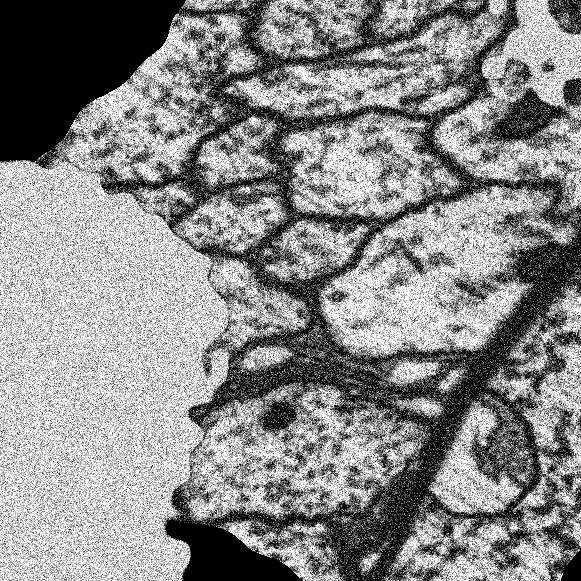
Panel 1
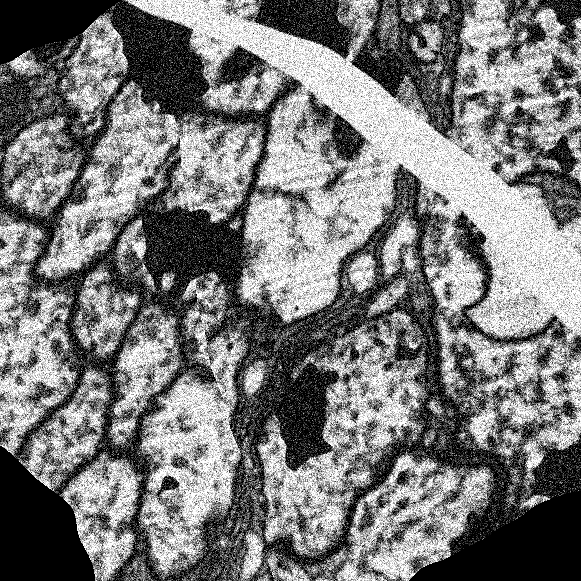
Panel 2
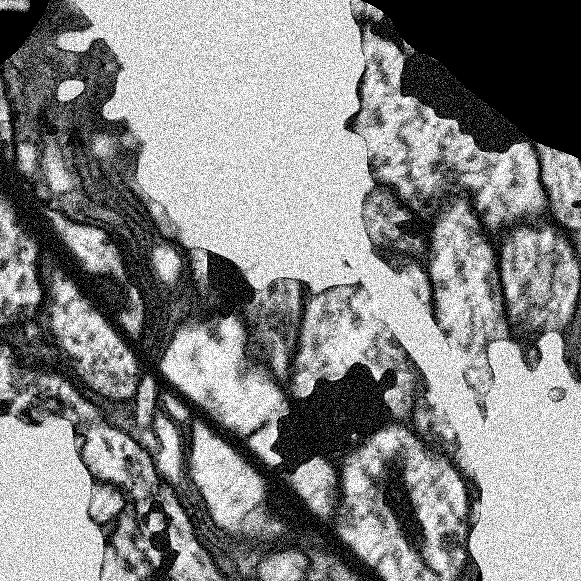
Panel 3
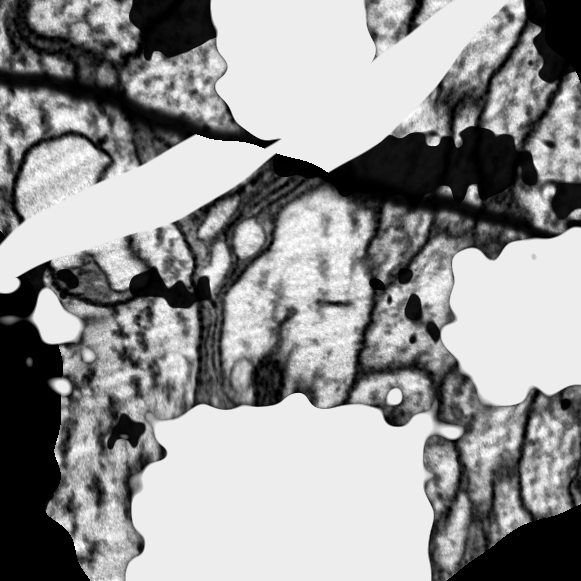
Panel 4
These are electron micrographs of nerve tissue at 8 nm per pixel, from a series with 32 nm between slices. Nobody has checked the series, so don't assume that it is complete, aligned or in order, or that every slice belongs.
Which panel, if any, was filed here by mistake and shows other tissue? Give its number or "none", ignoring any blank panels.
none

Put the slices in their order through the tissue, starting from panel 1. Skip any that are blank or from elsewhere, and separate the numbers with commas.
1, 4, 3, 2

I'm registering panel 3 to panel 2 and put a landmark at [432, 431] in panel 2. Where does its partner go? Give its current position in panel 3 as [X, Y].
[32, 334]

